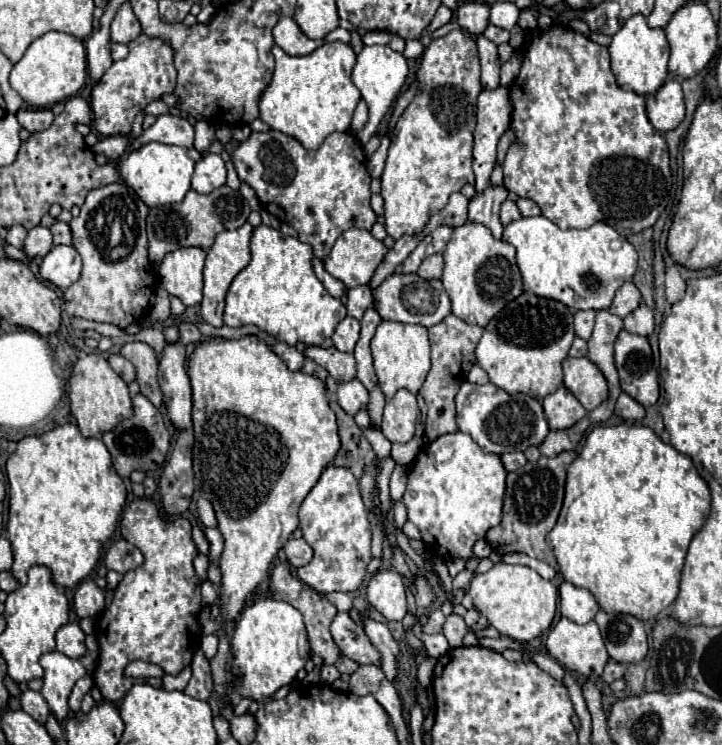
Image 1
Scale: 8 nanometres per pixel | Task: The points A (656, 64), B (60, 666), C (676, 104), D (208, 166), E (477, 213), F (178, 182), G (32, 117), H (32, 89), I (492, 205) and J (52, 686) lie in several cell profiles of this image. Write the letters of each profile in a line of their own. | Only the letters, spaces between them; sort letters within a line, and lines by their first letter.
A
B J
C
D
E I
F
G
H

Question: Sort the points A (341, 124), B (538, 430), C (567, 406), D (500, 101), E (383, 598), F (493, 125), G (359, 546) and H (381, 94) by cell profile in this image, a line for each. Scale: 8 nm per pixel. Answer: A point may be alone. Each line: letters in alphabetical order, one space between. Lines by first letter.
A
B
C
D F
E
G
H

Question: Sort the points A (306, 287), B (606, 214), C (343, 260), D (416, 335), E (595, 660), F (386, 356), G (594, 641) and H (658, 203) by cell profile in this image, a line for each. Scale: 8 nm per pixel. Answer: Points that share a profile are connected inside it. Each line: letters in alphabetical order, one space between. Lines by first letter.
A
B H
C
D F
E G

